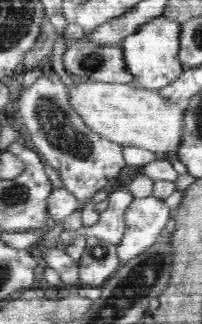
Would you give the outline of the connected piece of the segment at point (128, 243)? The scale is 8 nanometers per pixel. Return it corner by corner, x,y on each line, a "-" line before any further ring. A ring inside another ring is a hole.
153,193
148,197
132,198
132,203
124,211
124,239
117,246
121,264
154,243
156,234
168,223
170,213
165,199

